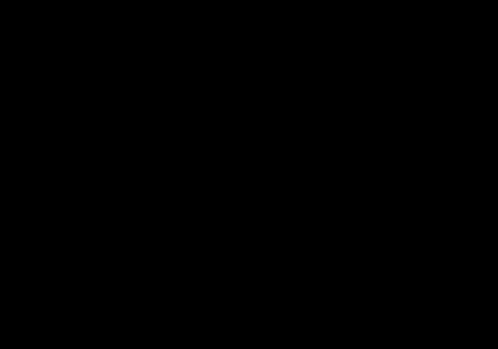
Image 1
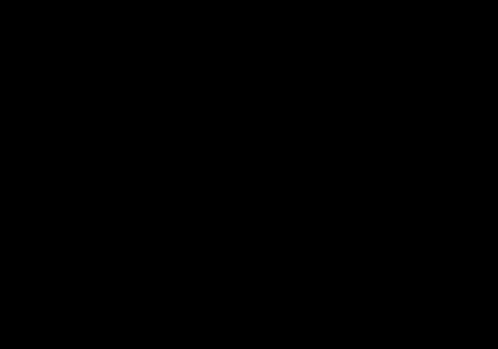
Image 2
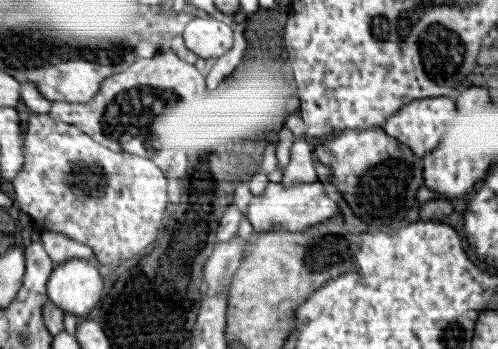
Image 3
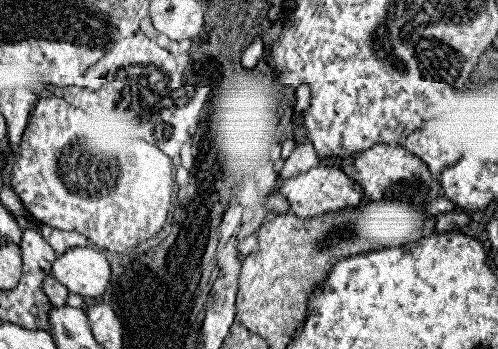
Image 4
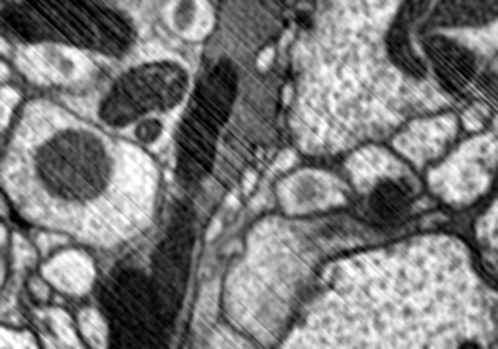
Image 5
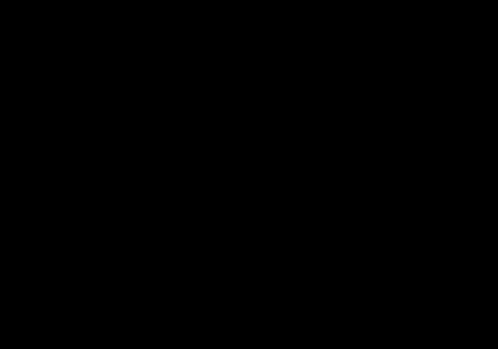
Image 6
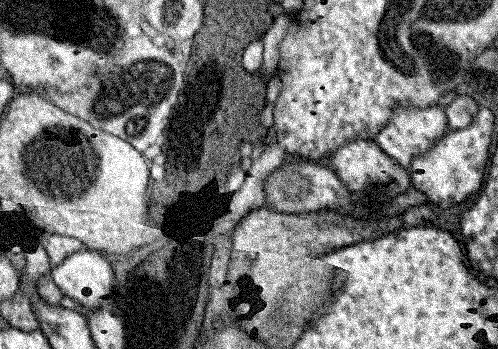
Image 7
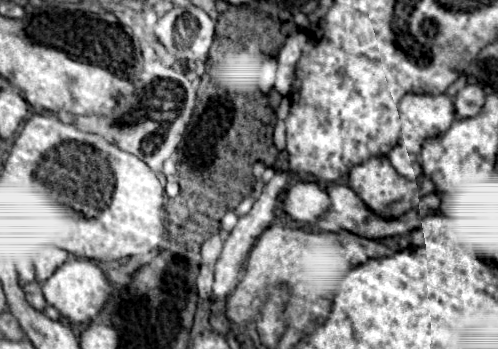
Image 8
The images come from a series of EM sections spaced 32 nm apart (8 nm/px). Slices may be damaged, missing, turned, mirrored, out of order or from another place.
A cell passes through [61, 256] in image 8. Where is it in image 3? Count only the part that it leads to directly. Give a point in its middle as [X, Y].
[59, 248]

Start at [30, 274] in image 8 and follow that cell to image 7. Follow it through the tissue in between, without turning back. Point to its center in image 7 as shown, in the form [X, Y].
[37, 262]

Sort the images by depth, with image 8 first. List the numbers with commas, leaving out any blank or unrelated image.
8, 7, 5, 4, 3

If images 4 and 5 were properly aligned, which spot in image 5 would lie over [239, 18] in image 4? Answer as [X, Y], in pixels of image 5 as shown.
[254, 19]

